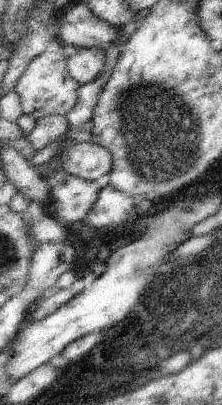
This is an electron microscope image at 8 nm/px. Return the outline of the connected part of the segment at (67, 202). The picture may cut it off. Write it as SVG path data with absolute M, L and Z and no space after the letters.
M56 170L47 180L53 191L57 219L71 225L87 219L98 203L101 191L110 184L110 175L90 181L66 170Z

